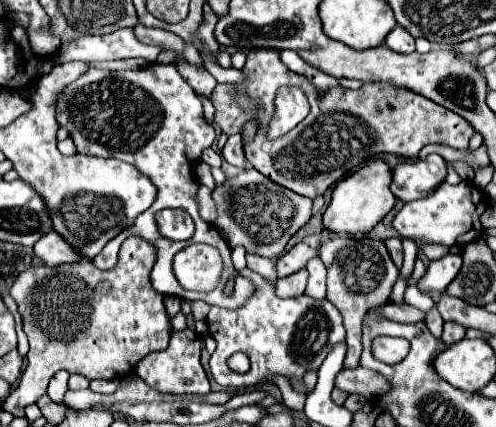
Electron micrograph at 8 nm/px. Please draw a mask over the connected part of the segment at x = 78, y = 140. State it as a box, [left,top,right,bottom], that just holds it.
[56,65,234,309]

